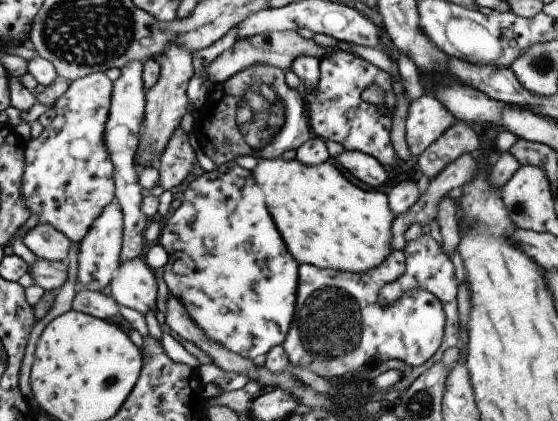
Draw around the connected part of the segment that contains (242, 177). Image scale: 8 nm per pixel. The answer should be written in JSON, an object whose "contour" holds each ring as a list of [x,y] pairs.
{"contour":[[[230,161],[221,164],[213,171],[203,172],[199,177],[190,179],[188,188],[182,191],[175,204],[175,210],[170,214],[168,219],[163,221],[161,227],[161,233],[159,234],[158,243],[164,247],[168,254],[168,262],[163,266],[161,273],[163,273],[164,281],[170,290],[171,295],[174,295],[182,306],[184,306],[186,312],[190,314],[192,320],[196,322],[196,326],[200,330],[204,330],[204,334],[222,344],[224,348],[232,350],[244,358],[250,358],[250,360],[259,361],[262,359],[266,352],[274,346],[281,345],[286,340],[286,335],[290,328],[295,310],[296,299],[298,290],[298,265],[297,260],[289,253],[286,248],[286,243],[282,240],[270,212],[268,212],[268,206],[266,206],[267,197],[252,176],[252,172],[248,169],[241,167],[236,161]]]}

